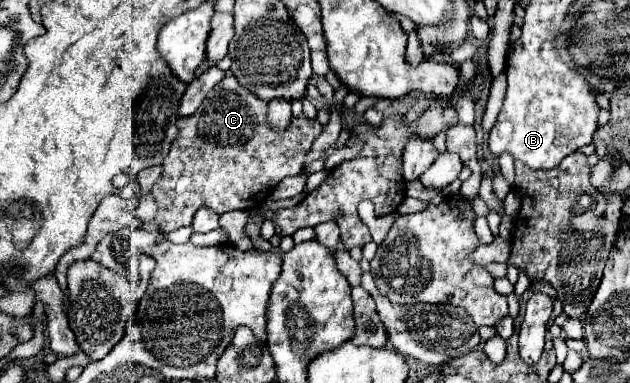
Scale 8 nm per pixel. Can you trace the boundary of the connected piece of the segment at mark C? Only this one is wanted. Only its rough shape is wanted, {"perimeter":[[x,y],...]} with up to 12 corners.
{"perimeter":[[233,75],[209,91],[151,189],[169,233],[201,207],[257,209],[323,131]]}

